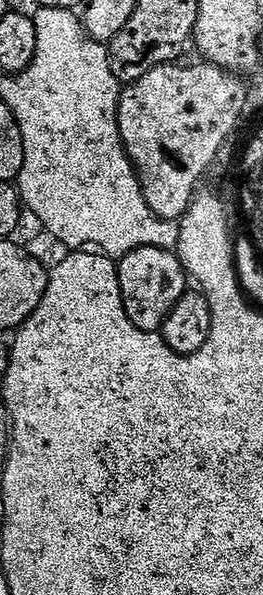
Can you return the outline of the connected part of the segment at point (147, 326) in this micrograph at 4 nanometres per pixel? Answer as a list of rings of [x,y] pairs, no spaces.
[[[138,248],[121,257],[116,268],[126,312],[137,328],[157,333],[176,302],[188,291],[188,273],[179,253],[169,248]]]

